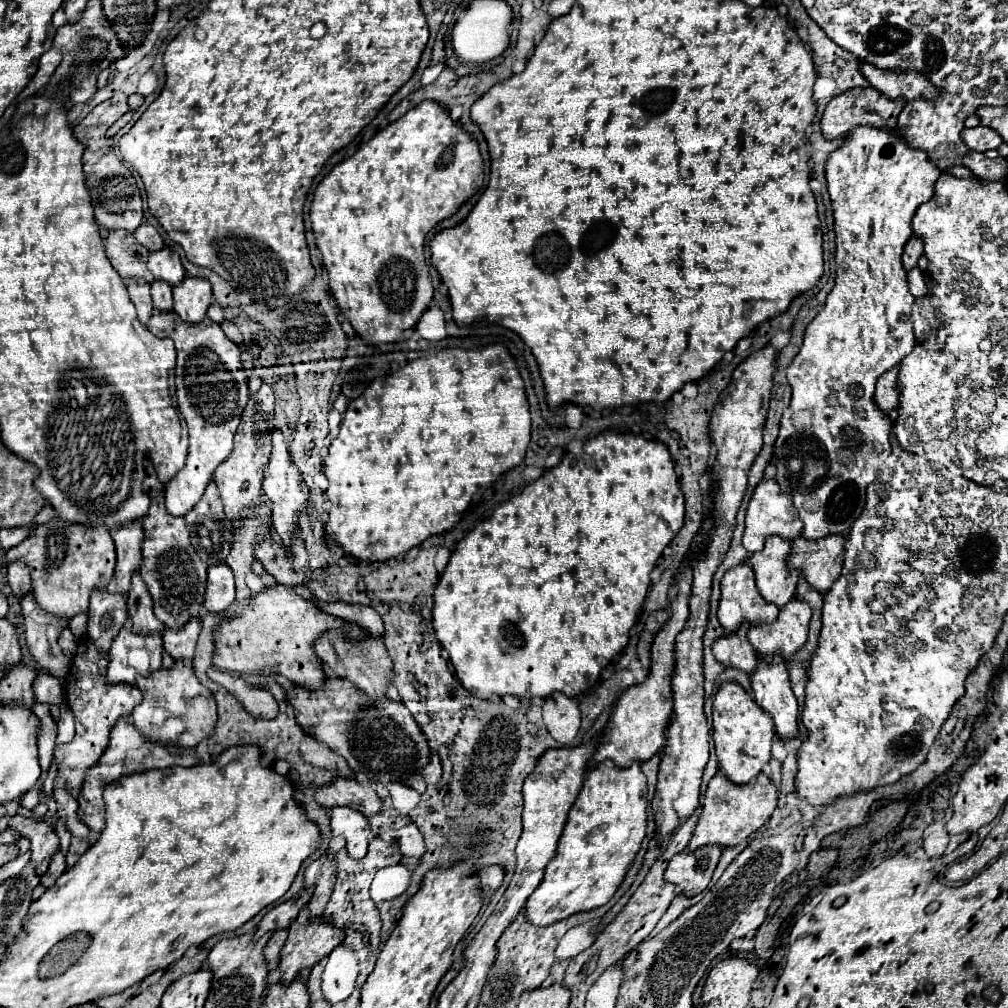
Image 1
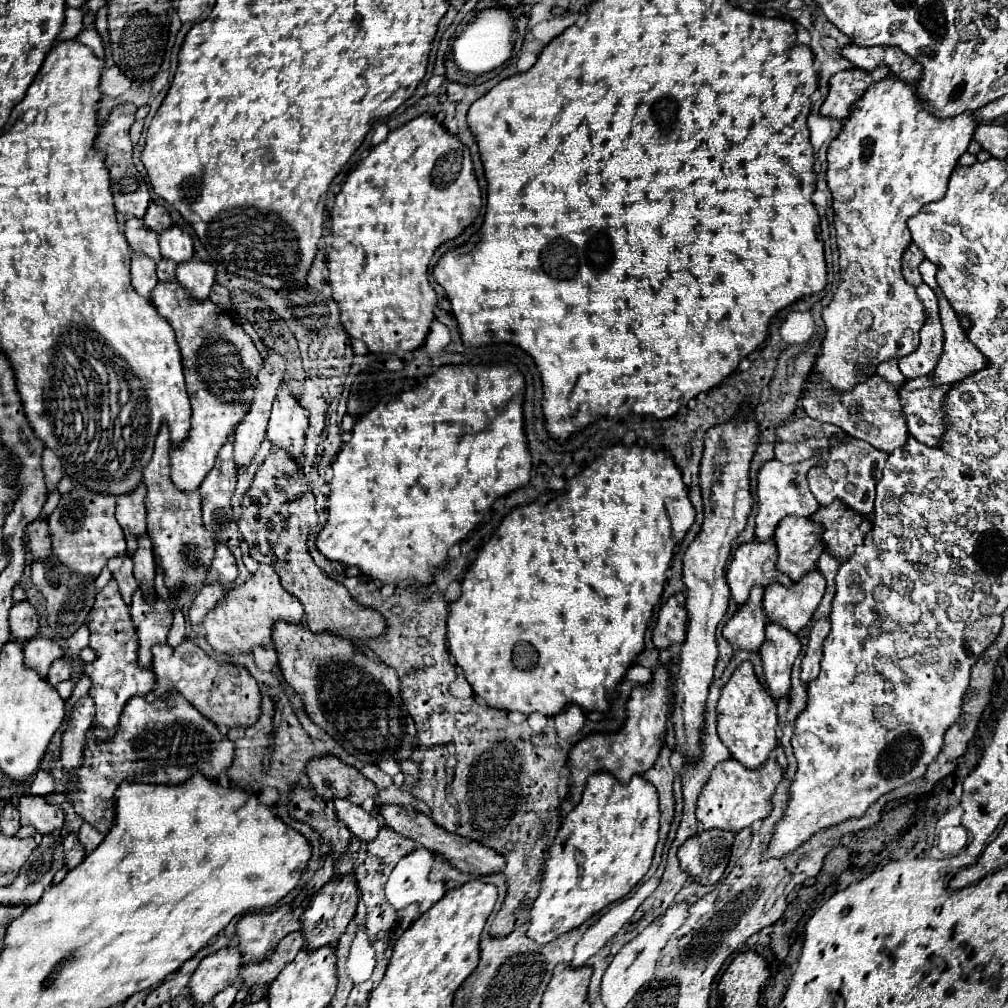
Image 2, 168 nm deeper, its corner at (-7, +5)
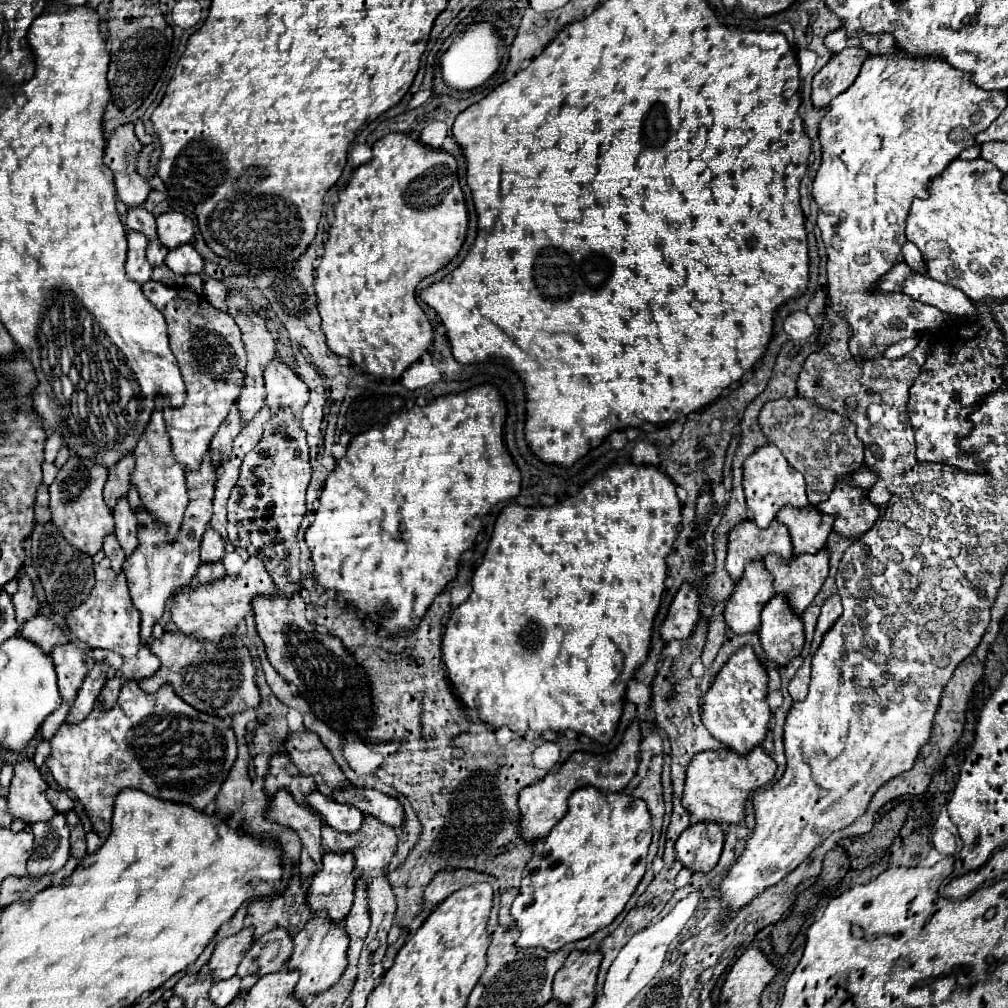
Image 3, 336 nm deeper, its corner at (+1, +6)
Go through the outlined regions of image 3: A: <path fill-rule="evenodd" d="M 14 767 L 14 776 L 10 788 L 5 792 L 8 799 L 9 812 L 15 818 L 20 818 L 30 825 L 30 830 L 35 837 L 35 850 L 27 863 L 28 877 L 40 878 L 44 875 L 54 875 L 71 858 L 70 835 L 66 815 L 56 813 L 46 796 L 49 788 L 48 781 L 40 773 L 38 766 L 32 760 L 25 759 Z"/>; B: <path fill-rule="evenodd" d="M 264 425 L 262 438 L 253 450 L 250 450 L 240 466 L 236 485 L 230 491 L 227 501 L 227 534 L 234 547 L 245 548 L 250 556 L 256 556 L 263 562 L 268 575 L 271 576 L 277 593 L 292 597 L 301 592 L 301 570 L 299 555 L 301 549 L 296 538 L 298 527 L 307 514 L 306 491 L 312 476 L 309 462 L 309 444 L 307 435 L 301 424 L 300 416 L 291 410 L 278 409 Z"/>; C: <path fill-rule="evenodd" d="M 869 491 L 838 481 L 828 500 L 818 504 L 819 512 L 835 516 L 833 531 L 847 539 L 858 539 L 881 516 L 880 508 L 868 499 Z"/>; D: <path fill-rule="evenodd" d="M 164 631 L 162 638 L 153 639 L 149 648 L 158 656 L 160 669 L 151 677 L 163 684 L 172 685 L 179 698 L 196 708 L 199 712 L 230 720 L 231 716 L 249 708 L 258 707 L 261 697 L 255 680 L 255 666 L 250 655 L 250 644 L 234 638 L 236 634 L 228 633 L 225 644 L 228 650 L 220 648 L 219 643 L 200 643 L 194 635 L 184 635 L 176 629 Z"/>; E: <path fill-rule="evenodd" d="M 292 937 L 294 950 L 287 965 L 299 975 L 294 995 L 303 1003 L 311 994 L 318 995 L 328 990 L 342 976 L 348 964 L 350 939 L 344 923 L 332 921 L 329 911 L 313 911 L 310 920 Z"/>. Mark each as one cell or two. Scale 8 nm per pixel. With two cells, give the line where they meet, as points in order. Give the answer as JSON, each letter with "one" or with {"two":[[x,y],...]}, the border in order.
{"A":{"two":[[57,813],[49,819],[35,821],[30,826]]},"B":"one","C":"one","D":"one","E":"one"}

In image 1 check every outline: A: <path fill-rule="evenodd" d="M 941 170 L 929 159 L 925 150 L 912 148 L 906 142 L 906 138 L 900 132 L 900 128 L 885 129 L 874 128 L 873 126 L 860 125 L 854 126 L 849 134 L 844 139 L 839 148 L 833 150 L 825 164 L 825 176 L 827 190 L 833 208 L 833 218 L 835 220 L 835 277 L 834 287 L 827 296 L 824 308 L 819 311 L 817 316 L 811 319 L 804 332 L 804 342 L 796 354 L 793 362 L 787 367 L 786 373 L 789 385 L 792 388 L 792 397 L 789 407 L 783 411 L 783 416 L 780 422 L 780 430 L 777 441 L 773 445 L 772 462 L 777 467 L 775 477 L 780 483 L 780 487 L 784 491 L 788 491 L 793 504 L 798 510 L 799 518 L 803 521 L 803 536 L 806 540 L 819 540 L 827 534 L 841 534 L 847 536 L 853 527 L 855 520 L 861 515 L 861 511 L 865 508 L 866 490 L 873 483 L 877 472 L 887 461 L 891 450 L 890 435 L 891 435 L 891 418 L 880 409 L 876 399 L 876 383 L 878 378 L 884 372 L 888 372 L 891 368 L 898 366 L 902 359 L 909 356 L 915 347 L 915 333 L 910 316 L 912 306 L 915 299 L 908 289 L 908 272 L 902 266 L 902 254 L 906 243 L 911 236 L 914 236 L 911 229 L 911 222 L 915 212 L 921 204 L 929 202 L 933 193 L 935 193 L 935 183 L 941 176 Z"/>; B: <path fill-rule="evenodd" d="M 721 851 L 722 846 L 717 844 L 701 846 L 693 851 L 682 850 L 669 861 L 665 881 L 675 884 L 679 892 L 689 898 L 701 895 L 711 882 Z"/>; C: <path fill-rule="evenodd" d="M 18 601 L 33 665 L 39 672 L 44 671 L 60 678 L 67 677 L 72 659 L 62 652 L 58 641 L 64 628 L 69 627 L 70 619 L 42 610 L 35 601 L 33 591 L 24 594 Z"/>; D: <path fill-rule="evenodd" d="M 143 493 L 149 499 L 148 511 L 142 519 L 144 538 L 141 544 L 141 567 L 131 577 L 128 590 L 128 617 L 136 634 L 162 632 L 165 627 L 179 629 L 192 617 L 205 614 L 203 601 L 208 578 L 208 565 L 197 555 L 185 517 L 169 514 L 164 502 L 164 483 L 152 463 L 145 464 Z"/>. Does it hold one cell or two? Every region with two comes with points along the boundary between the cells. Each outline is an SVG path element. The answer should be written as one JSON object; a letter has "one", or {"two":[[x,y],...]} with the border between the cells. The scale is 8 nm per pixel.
{"A":"one","B":"one","C":"one","D":{"two":[[138,571],[152,598],[153,613],[165,626]]}}

